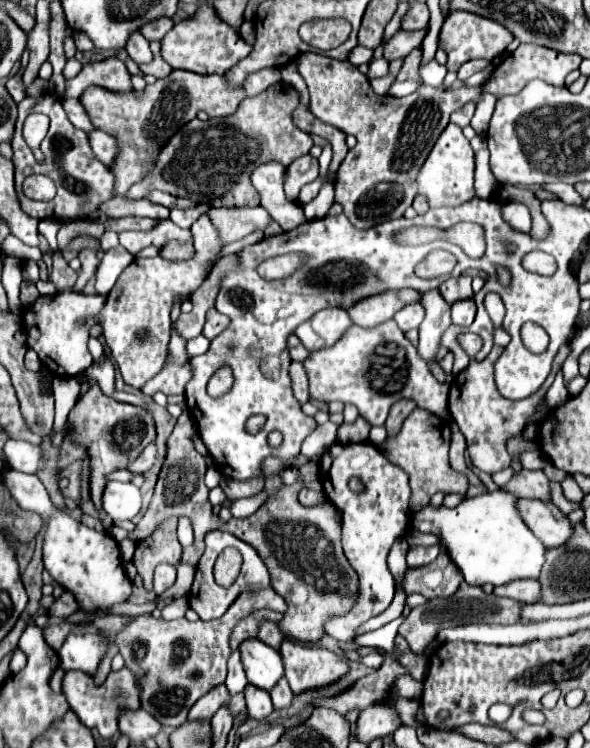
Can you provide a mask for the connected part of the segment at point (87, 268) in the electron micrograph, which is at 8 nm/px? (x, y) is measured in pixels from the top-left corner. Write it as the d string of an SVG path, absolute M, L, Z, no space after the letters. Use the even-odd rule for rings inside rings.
M80 254L78 256L80 260L82 260L82 270L80 270L80 274L78 274L78 280L76 280L76 284L72 286L72 288L64 288L64 290L58 290L58 292L82 292L82 288L84 288L84 284L88 282L88 276L92 276L94 274L94 270L96 270L96 266L98 266L98 258L96 256L92 256L92 254Z

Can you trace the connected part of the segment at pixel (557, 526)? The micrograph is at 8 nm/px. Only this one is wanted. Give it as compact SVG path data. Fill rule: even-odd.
M520 498L518 510L528 528L544 542L546 548L564 546L572 538L572 522L552 502Z

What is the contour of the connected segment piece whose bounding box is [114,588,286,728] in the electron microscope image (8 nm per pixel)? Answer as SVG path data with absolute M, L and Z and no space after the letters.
M266 588L260 592L242 592L220 620L188 622L186 618L178 618L166 622L152 614L132 618L132 622L116 634L114 644L124 656L126 666L136 674L140 672L142 708L164 726L178 728L184 724L192 704L226 680L226 664L232 654L230 636L236 624L260 608L272 608L284 614L286 602L272 588Z

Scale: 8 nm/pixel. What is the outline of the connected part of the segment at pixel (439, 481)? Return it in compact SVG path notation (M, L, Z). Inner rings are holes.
M420 408L412 410L412 414L404 420L402 430L394 438L386 438L386 442L380 446L384 456L392 464L398 464L400 468L404 468L410 476L410 488L412 488L410 508L412 508L412 512L426 508L430 504L430 498L436 492L460 494L462 498L466 496L468 480L450 468L448 446L450 446L450 426L444 420L440 420L438 416L434 416L426 410L420 410Z

